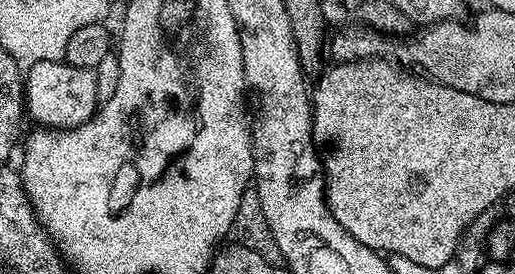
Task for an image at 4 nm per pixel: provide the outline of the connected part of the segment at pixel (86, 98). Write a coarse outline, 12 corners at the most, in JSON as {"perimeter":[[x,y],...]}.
{"perimeter":[[36,62],[24,108],[42,126],[75,128],[99,107],[93,68]]}

